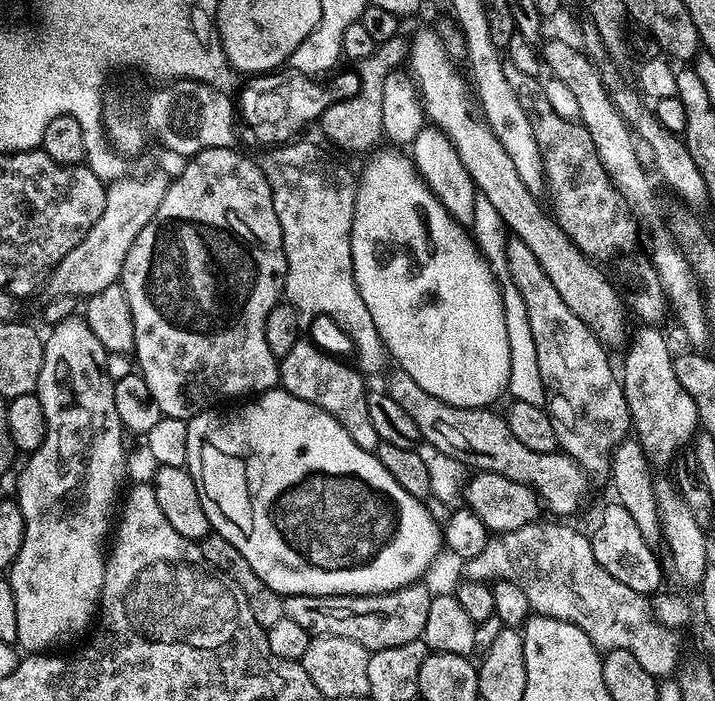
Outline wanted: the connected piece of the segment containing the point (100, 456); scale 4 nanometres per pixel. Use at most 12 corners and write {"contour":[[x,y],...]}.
{"contour":[[51,325],[19,469],[16,644],[89,631],[128,480],[108,353]]}

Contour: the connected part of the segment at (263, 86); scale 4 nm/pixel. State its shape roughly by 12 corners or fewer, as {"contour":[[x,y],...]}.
{"contour":[[293,70],[249,79],[236,98],[252,128],[292,134],[359,88]]}

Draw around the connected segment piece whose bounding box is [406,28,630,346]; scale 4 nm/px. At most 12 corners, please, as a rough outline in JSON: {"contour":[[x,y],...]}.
{"contour":[[432,28],[406,68],[477,193],[530,246],[562,302],[603,344],[623,345],[615,283],[581,255],[460,81]]}

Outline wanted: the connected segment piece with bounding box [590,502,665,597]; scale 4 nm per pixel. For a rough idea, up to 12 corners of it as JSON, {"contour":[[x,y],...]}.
{"contour":[[612,502],[590,532],[594,558],[640,596],[665,569],[633,515]]}

